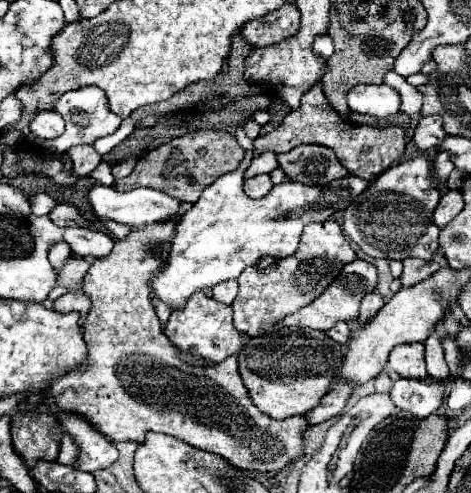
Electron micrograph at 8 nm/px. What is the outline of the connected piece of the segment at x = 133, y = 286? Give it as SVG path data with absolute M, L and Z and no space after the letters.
M168 221L166 225L144 225L142 229L132 229L130 235L122 241L116 241L112 253L108 257L102 257L102 259L96 259L94 265L90 267L90 271L86 273L84 277L84 283L82 283L82 291L90 297L92 301L92 307L86 315L86 321L84 321L84 341L88 345L88 367L84 371L74 371L74 373L68 373L60 379L56 379L52 385L50 385L50 393L54 397L54 401L58 403L60 409L64 411L76 411L76 413L82 413L84 417L90 419L90 423L94 423L106 437L110 437L112 441L136 441L136 443L142 443L146 439L146 433L150 431L156 431L156 433L166 433L166 435L172 435L188 445L194 445L198 449L204 449L204 451L210 451L210 453L216 453L224 459L228 459L234 467L238 469L248 469L248 471L282 471L284 467L288 467L290 463L298 461L302 455L304 455L304 431L308 429L306 425L306 419L304 415L296 415L296 417L290 417L290 419L284 419L284 421L276 421L276 419L270 419L266 417L266 413L260 413L260 409L250 401L250 395L248 395L248 389L244 387L242 383L242 377L238 373L238 361L236 357L228 357L226 361L222 363L216 363L216 365L206 365L206 367L196 367L196 365L188 365L184 361L180 361L176 357L178 349L174 349L174 345L170 343L170 339L162 333L162 325L156 317L156 311L154 311L154 305L150 301L150 289L148 289L148 283L146 279L158 271L162 265L160 263L160 257L158 257L158 245L168 245L172 235L174 235L174 227L176 227L176 221Z

